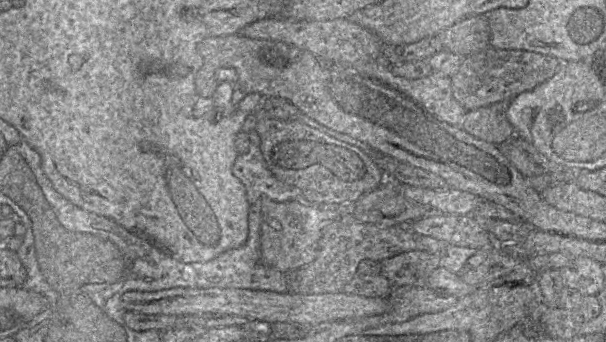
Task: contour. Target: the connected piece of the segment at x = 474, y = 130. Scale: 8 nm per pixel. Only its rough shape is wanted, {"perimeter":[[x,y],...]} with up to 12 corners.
{"perimeter":[[510,101],[467,111],[461,127],[499,146],[515,135]]}

